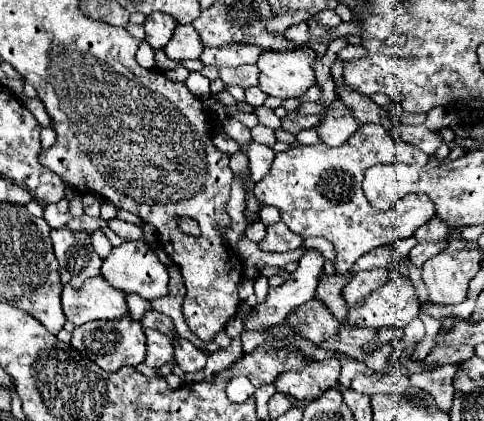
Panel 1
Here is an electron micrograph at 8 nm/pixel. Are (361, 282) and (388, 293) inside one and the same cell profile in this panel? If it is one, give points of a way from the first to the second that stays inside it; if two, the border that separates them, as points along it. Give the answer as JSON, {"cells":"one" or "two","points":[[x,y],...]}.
{"cells":"two","points":[[354,308],[363,304],[364,299],[369,297],[374,289],[384,285],[393,270]]}

